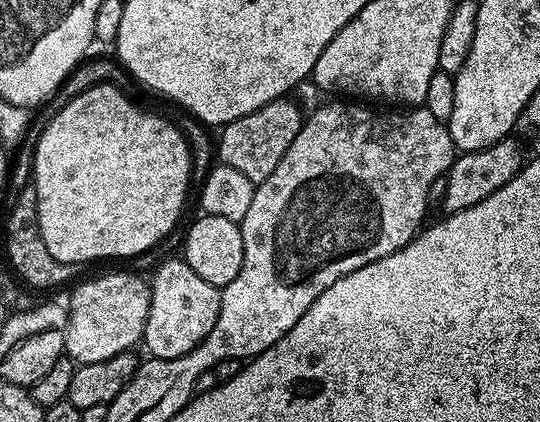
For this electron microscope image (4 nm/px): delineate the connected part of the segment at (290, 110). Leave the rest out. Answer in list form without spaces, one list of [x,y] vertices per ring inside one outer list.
[[[282,97],[263,105],[263,109],[255,109],[255,113],[247,113],[247,117],[224,124],[220,128],[221,140],[217,143],[217,155],[221,158],[218,160],[224,166],[239,169],[239,173],[243,173],[243,177],[255,185],[267,181],[299,133],[303,122],[300,109],[292,98]]]

